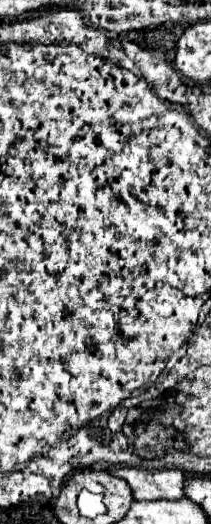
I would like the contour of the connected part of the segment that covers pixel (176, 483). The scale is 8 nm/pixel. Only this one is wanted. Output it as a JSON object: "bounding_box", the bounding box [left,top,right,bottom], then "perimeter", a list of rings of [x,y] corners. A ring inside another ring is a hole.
{"bounding_box":[112,468,186,502],"perimeter":[[[116,468],[112,470],[114,476],[126,480],[134,492],[136,500],[150,502],[150,500],[178,500],[184,496],[184,482],[186,474],[182,470],[138,470],[138,468]]]}

